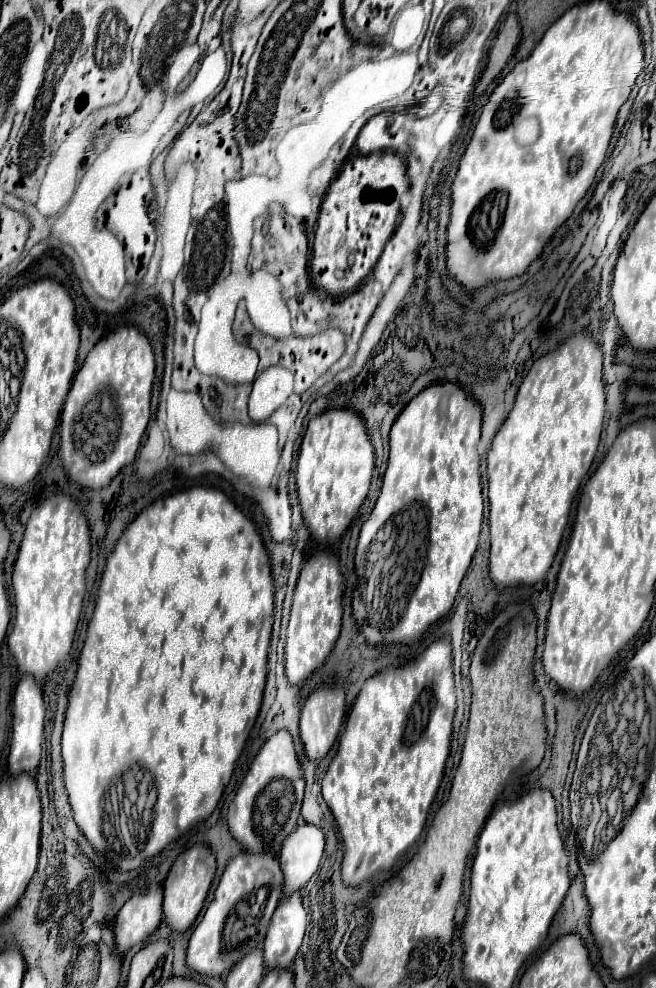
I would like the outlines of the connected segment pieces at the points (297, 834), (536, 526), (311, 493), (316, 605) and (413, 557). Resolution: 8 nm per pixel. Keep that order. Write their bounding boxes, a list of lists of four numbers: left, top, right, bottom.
[[281,824,325,896],[487,330,605,588],[297,410,375,542],[285,552,343,684],[353,382,483,644]]

